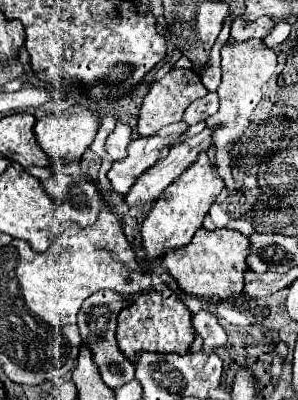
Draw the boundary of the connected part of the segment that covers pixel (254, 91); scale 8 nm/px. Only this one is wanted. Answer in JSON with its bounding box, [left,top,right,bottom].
[207,39,277,193]

